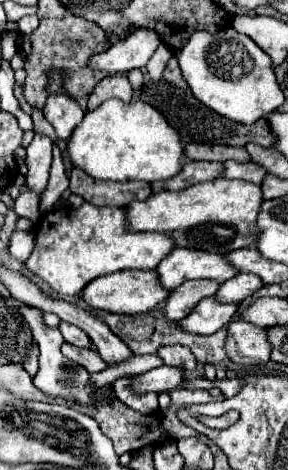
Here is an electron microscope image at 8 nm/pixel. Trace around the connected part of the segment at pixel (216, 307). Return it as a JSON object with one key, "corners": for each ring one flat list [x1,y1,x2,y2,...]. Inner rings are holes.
{"corners":[[213,296,203,298,193,312,181,320,181,328,193,334,213,334,225,324,231,322,231,316,237,312,237,304,217,302]]}

